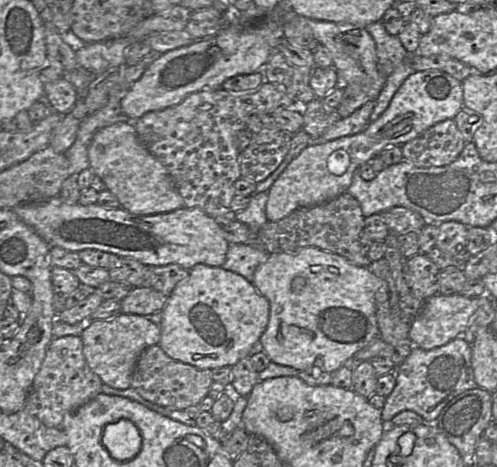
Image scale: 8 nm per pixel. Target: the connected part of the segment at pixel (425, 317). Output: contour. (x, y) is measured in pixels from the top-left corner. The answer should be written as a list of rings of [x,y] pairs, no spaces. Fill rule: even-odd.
[[[461,294],[441,295],[427,299],[420,313],[412,321],[409,331],[409,341],[414,347],[432,350],[441,347],[455,338],[462,338],[472,315],[478,308],[479,297],[467,298]]]

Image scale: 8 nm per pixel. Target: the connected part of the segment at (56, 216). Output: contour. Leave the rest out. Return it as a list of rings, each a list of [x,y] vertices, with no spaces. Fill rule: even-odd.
[[[57,195],[46,201],[22,203],[11,209],[51,247],[58,246],[72,252],[85,249],[101,250],[119,257],[135,259],[143,265],[164,266],[174,263],[186,270],[197,264],[220,267],[226,260],[230,244],[225,239],[221,226],[199,207],[182,207],[168,213],[135,215],[121,207],[107,208],[97,203],[70,205]]]

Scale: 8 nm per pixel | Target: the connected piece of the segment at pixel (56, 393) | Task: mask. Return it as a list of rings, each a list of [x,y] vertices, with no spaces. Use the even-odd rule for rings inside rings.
[[[80,336],[53,338],[28,393],[25,408],[49,428],[61,428],[64,417],[102,393],[103,382],[87,364]]]

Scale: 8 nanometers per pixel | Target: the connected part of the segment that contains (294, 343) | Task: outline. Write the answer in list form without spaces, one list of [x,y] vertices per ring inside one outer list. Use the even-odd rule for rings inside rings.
[[[317,247],[271,254],[265,263],[256,268],[252,283],[270,304],[269,322],[260,337],[258,348],[274,363],[290,366],[299,372],[317,367],[334,374],[356,352],[380,335],[375,294],[382,280],[367,267],[358,266],[339,254]]]

